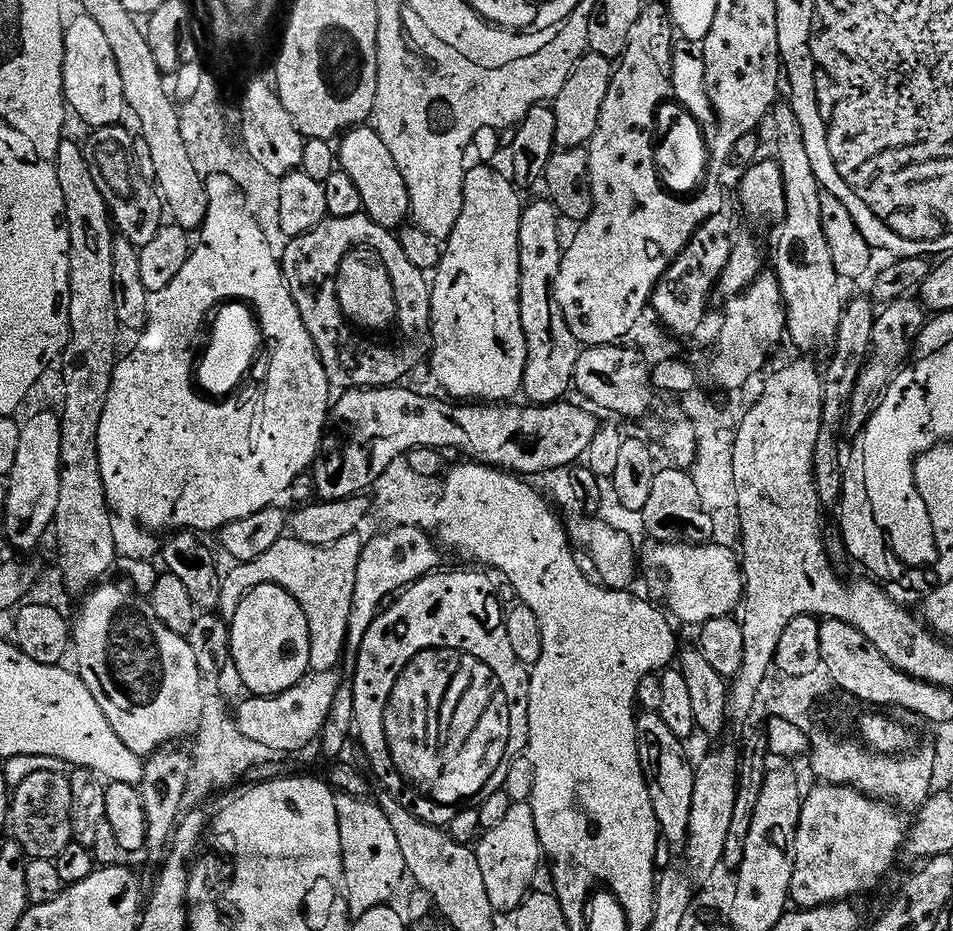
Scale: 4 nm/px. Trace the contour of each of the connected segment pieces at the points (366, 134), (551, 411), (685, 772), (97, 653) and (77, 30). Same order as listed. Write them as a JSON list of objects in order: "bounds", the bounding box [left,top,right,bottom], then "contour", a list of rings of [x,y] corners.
[{"bounds":[338,127,412,230],"contour":[[[375,127],[349,128],[339,137],[338,168],[339,171],[350,174],[350,182],[354,182],[358,194],[362,194],[364,212],[373,222],[381,224],[383,228],[396,230],[409,219],[412,207],[402,170],[398,170],[394,163],[394,154],[386,150],[386,142],[382,142]]]},{"bounds":[310,386,601,500],"contour":[[[393,386],[390,388],[358,388],[348,390],[343,393],[344,396],[340,401],[337,399],[331,405],[328,413],[328,427],[324,430],[324,436],[320,439],[320,453],[316,455],[316,460],[312,463],[310,469],[312,478],[316,483],[316,496],[320,500],[341,500],[351,496],[359,496],[367,493],[368,487],[375,485],[381,474],[390,466],[393,461],[399,461],[407,457],[408,453],[413,452],[416,448],[438,448],[447,450],[453,448],[456,452],[461,452],[461,457],[471,458],[473,461],[499,468],[505,472],[513,473],[521,478],[533,478],[540,476],[543,472],[552,472],[555,468],[569,469],[575,465],[587,453],[590,442],[594,442],[594,434],[600,429],[601,421],[595,420],[590,413],[584,408],[579,408],[576,404],[569,402],[557,402],[555,404],[542,404],[539,406],[527,406],[528,408],[519,408],[516,402],[449,402],[447,399],[435,400],[432,396],[423,396],[420,392],[411,392],[405,386]]]},{"bounds":[636,711,696,849],"contour":[[[641,711],[636,717],[636,737],[638,738],[638,758],[650,798],[654,806],[660,835],[673,849],[683,849],[688,843],[690,830],[690,806],[694,806],[694,778],[696,769],[693,761],[688,761],[685,741],[679,740],[671,732],[670,726],[662,722],[659,712]]]},{"bounds":[70,582,202,758],"contour":[[[127,582],[108,583],[101,583],[87,593],[76,620],[74,616],[70,636],[74,641],[74,656],[76,652],[75,667],[81,682],[94,694],[94,702],[102,706],[106,722],[114,726],[114,734],[118,734],[134,754],[147,758],[171,745],[171,740],[195,733],[202,713],[201,672],[187,639],[162,626],[159,618],[153,616],[151,599],[141,596]]]},{"bounds":[64,14,126,129],"contour":[[[86,14],[79,15],[69,19],[64,30],[64,99],[71,115],[89,124],[89,129],[110,128],[123,121],[124,112],[126,116],[122,74],[102,26]]]}]

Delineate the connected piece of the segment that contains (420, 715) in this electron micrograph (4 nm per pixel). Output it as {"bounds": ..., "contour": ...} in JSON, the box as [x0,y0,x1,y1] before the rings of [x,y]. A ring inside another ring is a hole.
{"bounds":[385,647,466,798],"contour":[[[424,647],[414,650],[410,658],[404,664],[414,664],[412,670],[401,677],[400,684],[397,684],[396,692],[392,694],[391,708],[385,711],[387,721],[386,735],[400,768],[412,778],[412,783],[422,790],[428,798],[430,790],[424,786],[426,780],[434,778],[436,774],[446,774],[446,770],[438,770],[438,760],[432,744],[415,744],[426,740],[426,734],[434,722],[434,712],[438,710],[440,694],[446,694],[452,686],[452,680],[456,674],[462,672],[462,658],[466,653],[455,651],[437,651],[436,647]],[[410,682],[410,686],[406,686]]]}

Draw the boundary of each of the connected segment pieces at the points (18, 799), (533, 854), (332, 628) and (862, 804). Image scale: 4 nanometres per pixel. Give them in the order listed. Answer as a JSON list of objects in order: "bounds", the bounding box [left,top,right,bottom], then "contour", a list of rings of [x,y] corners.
[{"bounds":[8,770,74,860],"contour":[[[42,770],[38,774],[30,774],[20,784],[15,785],[11,793],[11,808],[8,822],[10,825],[11,839],[16,840],[22,846],[29,858],[33,860],[56,860],[66,846],[74,843],[72,835],[72,782],[64,772],[51,772]]]},{"bounds":[474,803,542,913],"contour":[[[513,803],[506,818],[502,818],[498,826],[487,829],[479,837],[474,851],[493,912],[515,913],[520,903],[533,891],[535,884],[532,883],[536,880],[536,871],[539,870],[540,864],[542,865],[542,845],[538,838],[538,830],[534,826],[534,810],[531,803]]]},{"bounds":[219,535,365,672],"contour":[[[359,535],[338,538],[327,546],[310,546],[295,538],[274,542],[266,554],[223,573],[219,615],[231,622],[242,598],[251,588],[263,584],[282,586],[302,606],[310,626],[310,662],[313,672],[331,672],[341,663],[348,643],[350,606],[354,602],[354,578],[358,578],[358,558],[362,558],[365,541]]]},{"bounds":[791,784,910,909],"contour":[[[820,784],[812,793],[803,797],[801,806],[800,825],[797,830],[797,858],[794,860],[794,874],[791,890],[791,903],[797,909],[802,908],[821,908],[824,904],[838,904],[841,902],[851,901],[852,896],[860,896],[863,892],[872,892],[884,880],[884,875],[891,870],[899,858],[900,852],[905,851],[906,841],[910,831],[909,821],[904,821],[905,813],[897,810],[891,803],[883,800],[875,799],[871,796],[865,796],[863,792],[859,792],[857,788],[843,788],[840,784]]]}]

